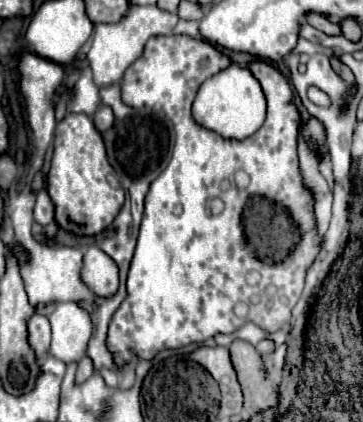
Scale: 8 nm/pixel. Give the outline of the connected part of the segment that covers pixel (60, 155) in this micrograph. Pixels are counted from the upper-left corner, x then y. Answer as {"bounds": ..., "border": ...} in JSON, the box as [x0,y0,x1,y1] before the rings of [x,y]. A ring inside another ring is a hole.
{"bounds":[47,114,125,236],"border":[[[67,114],[57,124],[47,182],[47,192],[55,204],[57,224],[77,236],[93,236],[109,228],[125,200],[125,192],[107,162],[103,138],[93,126],[93,120],[85,114]]]}

